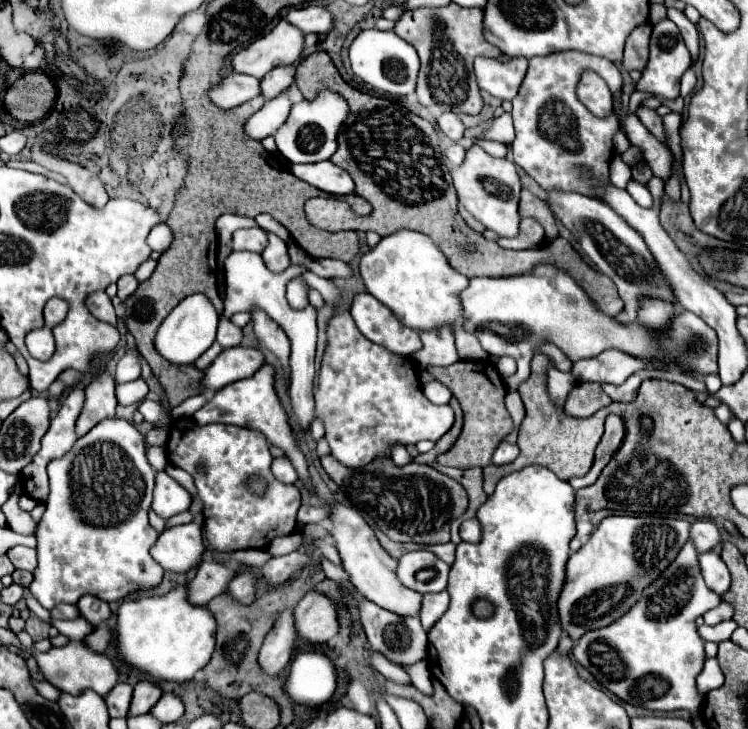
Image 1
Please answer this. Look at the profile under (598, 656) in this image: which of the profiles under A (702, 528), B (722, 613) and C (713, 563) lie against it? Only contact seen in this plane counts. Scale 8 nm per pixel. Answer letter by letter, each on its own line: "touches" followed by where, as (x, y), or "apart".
A: touches (693, 546)
B: touches (712, 608)
C: touches (703, 578)

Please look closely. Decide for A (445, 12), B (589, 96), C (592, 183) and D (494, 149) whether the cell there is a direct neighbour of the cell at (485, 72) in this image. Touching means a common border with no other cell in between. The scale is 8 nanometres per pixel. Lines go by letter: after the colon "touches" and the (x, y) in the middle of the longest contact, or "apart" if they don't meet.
A: touches (474, 71)
B: apart
C: touches (522, 81)
D: apart

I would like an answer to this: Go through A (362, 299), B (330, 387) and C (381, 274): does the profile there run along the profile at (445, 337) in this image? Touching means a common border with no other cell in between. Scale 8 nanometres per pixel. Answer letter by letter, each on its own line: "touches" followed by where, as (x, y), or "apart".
A: touches (422, 344)
B: touches (417, 362)
C: touches (454, 335)

